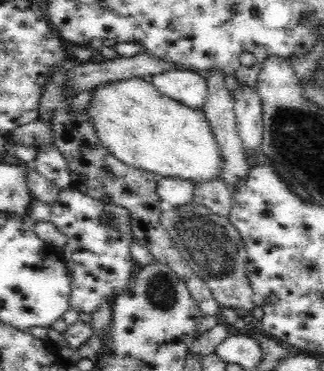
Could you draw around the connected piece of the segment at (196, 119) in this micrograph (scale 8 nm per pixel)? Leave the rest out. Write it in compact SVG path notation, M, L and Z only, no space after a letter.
M140 77L108 83L93 92L92 107L88 111L92 115L94 129L102 144L123 164L144 169L160 177L179 177L195 185L221 178L222 154L203 109L191 109L180 104Z

